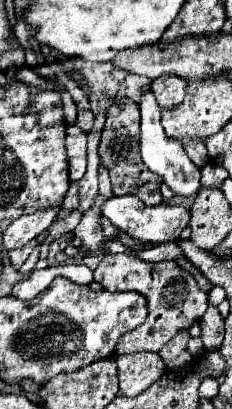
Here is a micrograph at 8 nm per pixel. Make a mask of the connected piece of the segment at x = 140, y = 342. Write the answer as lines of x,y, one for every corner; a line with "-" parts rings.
104,255
98,269
94,271
94,281
100,283
106,291
136,291
148,301
148,317
142,327
122,335
116,345
116,355
128,355
138,351
160,351
164,343
168,343
178,331
188,329
192,323
200,321
204,311
208,309
208,295
198,289
194,277
184,271
176,261
148,263
134,255

